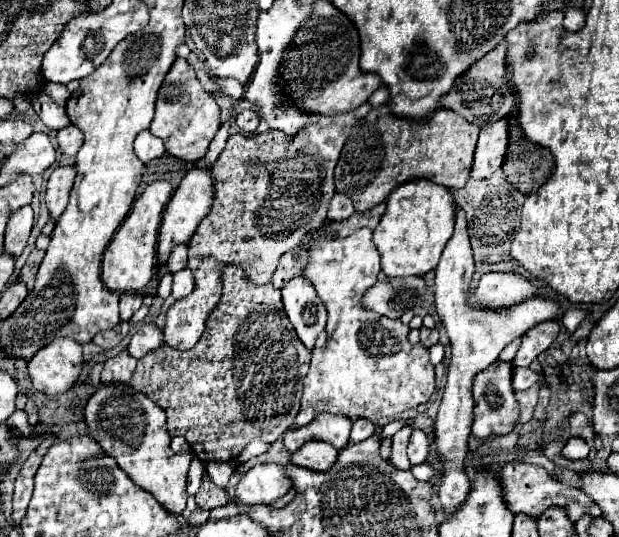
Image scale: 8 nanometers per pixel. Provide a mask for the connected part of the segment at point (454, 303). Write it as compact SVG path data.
M457 206L455 216L455 230L451 240L447 242L441 260L435 268L435 306L441 322L447 328L449 340L451 340L451 362L449 362L449 374L445 384L445 394L439 406L439 414L435 420L435 446L437 452L443 456L445 464L441 468L441 484L439 484L439 500L445 510L445 514L453 512L467 496L469 492L469 478L463 472L463 460L467 454L467 438L473 422L473 398L471 398L471 380L481 368L487 368L499 352L517 336L523 336L527 330L535 328L541 322L553 320L559 314L559 304L555 300L547 298L531 298L527 302L521 302L517 308L511 308L509 312L489 314L489 310L483 310L479 306L467 304L467 288L471 280L471 272L475 272L473 264L473 252L469 244L467 224L465 224L465 212Z

